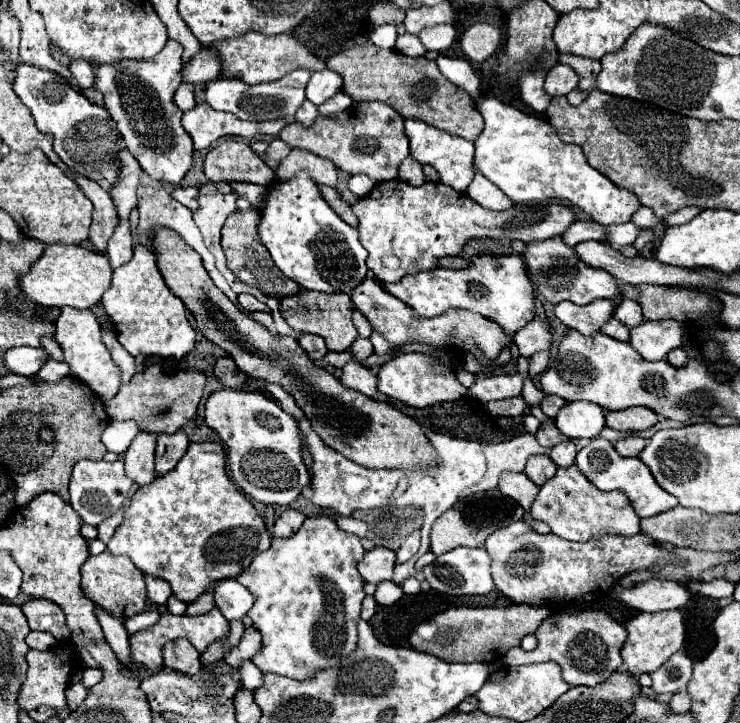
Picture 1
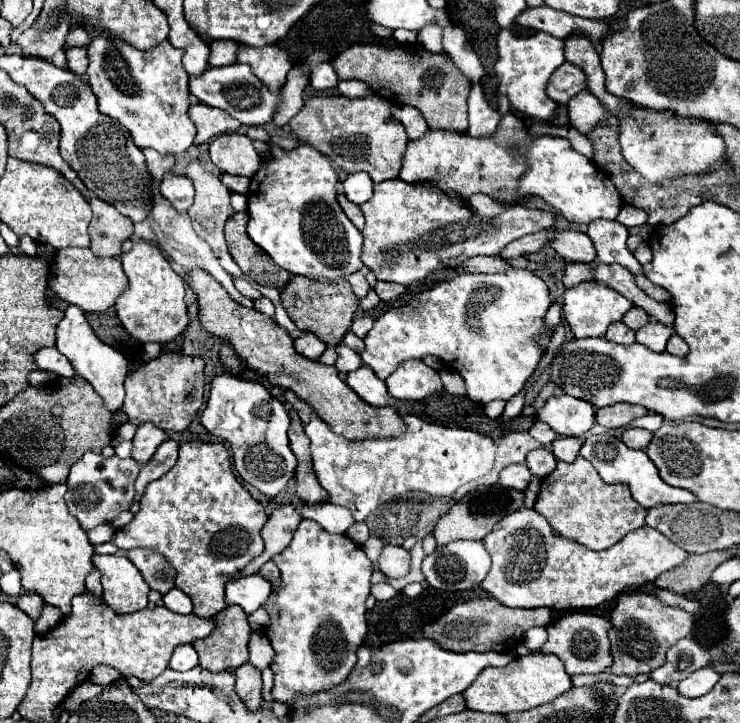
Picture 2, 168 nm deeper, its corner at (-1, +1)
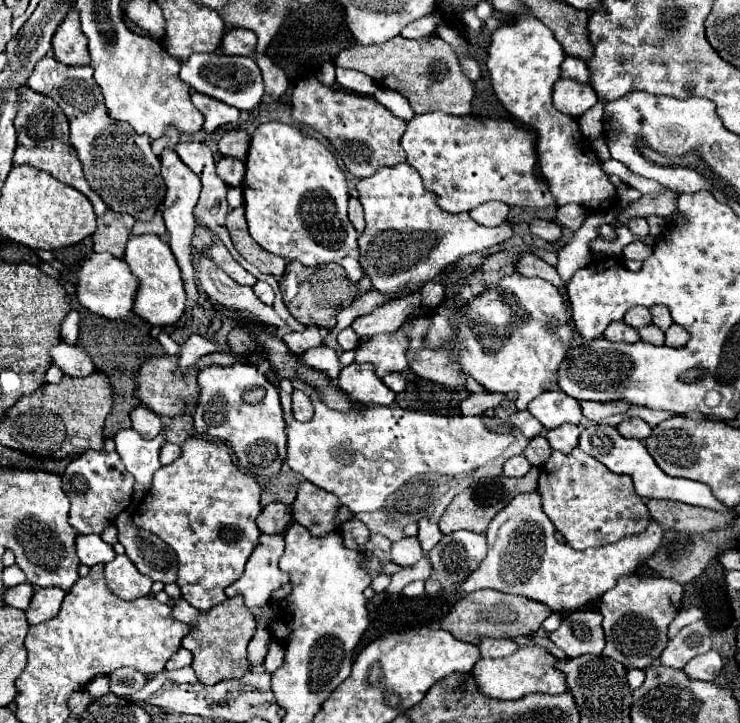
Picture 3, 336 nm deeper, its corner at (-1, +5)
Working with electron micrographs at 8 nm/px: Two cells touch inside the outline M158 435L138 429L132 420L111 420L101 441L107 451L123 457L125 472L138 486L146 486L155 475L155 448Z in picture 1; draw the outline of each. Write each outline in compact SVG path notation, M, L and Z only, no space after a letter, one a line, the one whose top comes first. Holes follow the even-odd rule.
M111 420L108 423L108 427L102 433L101 441L106 446L107 451L109 450L110 452L115 452L117 455L123 456L132 440L140 432L136 422L132 420Z
M141 431L132 440L122 456L125 472L138 486L146 486L157 477L155 475L155 448L158 435Z

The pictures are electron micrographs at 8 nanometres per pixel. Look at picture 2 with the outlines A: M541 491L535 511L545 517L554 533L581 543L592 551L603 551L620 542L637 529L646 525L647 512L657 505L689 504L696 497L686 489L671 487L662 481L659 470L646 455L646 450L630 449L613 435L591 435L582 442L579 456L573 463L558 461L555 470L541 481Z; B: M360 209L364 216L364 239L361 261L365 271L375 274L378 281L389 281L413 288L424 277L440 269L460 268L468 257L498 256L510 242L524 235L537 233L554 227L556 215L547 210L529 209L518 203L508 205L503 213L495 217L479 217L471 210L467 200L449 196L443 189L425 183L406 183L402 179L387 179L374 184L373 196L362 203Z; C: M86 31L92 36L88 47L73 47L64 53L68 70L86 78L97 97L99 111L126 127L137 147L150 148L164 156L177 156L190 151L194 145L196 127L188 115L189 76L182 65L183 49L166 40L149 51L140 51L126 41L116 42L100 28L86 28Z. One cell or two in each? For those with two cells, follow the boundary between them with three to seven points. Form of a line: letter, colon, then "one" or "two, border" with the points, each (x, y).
A: two, border (579, 456), (582, 456), (606, 482), (625, 484), (630, 494), (648, 509)
B: one
C: two, border (86, 48), (88, 62), (85, 76)

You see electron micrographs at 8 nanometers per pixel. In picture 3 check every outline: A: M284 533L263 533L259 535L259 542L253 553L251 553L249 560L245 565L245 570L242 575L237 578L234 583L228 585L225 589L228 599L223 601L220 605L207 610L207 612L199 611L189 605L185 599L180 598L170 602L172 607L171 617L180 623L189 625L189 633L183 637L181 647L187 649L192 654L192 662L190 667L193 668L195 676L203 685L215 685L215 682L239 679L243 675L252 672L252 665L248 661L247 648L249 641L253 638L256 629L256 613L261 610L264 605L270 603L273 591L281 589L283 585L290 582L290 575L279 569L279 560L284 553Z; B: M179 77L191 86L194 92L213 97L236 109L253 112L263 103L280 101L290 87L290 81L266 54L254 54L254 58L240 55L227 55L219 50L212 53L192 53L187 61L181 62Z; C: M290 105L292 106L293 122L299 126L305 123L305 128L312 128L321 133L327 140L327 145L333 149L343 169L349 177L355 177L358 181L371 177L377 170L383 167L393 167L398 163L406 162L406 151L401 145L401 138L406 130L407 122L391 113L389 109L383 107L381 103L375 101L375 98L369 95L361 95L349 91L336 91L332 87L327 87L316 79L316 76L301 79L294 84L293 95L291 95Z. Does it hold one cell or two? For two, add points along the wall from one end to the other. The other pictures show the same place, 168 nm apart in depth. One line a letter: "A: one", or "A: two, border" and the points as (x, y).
A: two, border (228, 598), (240, 595), (243, 602), (255, 611)
B: two, border (254, 58), (263, 83), (262, 101)
C: one

